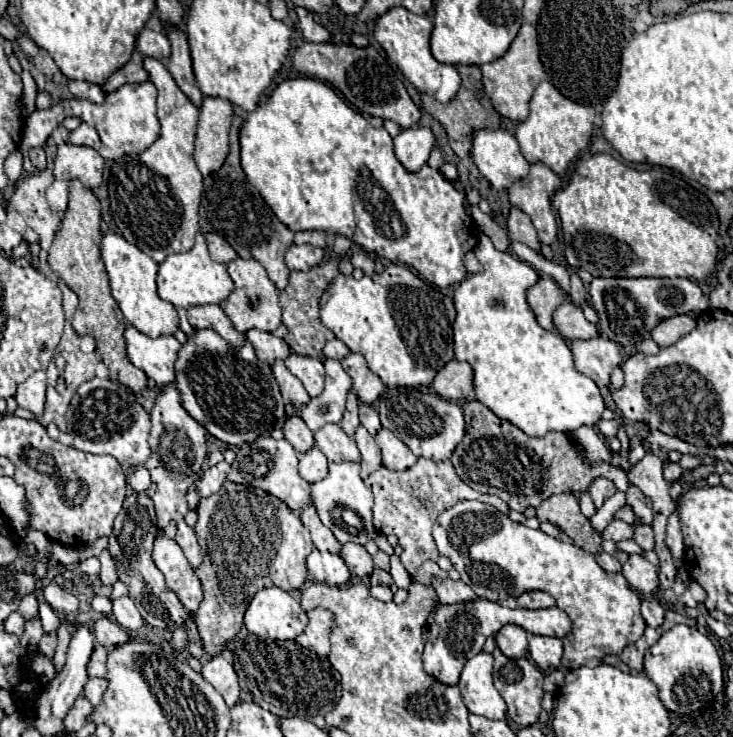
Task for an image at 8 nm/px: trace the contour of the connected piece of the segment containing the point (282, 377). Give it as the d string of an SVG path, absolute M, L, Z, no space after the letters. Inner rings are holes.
M277 360L277 362L273 364L273 376L275 376L275 380L277 380L279 388L281 388L281 394L283 394L283 400L285 400L285 402L293 404L295 408L299 408L299 406L303 406L303 404L309 402L307 390L305 390L303 384L285 368L283 360Z

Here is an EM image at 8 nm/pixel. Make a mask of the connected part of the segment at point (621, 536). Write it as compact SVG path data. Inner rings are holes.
M611 520L609 526L603 530L603 538L605 540L613 540L613 542L619 542L619 540L625 540L625 538L633 538L633 526L623 522L623 520Z

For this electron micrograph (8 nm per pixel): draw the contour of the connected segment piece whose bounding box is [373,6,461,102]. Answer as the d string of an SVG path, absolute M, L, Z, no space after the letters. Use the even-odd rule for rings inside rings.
M397 6L397 8L391 8L389 12L385 12L383 16L379 16L375 20L373 36L383 46L389 60L393 64L397 64L397 68L403 72L403 76L419 92L433 94L435 100L439 100L439 102L449 102L457 94L461 78L459 78L459 74L457 74L457 70L453 66L441 64L431 56L431 50L429 50L431 30L433 30L433 22L429 18L413 14L403 6Z

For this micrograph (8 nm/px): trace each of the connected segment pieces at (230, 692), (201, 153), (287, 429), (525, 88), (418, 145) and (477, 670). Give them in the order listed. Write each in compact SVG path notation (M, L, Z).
M213 656L207 662L203 662L201 674L225 698L227 706L233 706L239 700L237 674L231 662L227 662L223 656Z
M203 98L195 136L195 164L203 176L217 172L229 152L233 104L225 98Z
M289 416L283 424L283 434L285 440L289 440L297 452L307 452L309 448L315 446L313 432L307 428L301 416Z
M523 22L521 30L515 36L515 40L511 42L509 50L501 58L483 64L481 72L483 72L483 88L485 88L485 94L489 96L493 108L503 118L509 118L509 120L519 120L521 122L523 118L527 118L527 114L529 114L527 102L529 102L535 86L545 78L543 64L539 60L537 30L531 24Z
M413 126L407 130L401 130L401 134L395 136L395 156L403 164L407 172L419 172L433 150L433 132L429 128Z
M479 652L465 664L459 680L459 690L471 714L503 720L507 716L507 706L493 686L491 670L493 656Z

